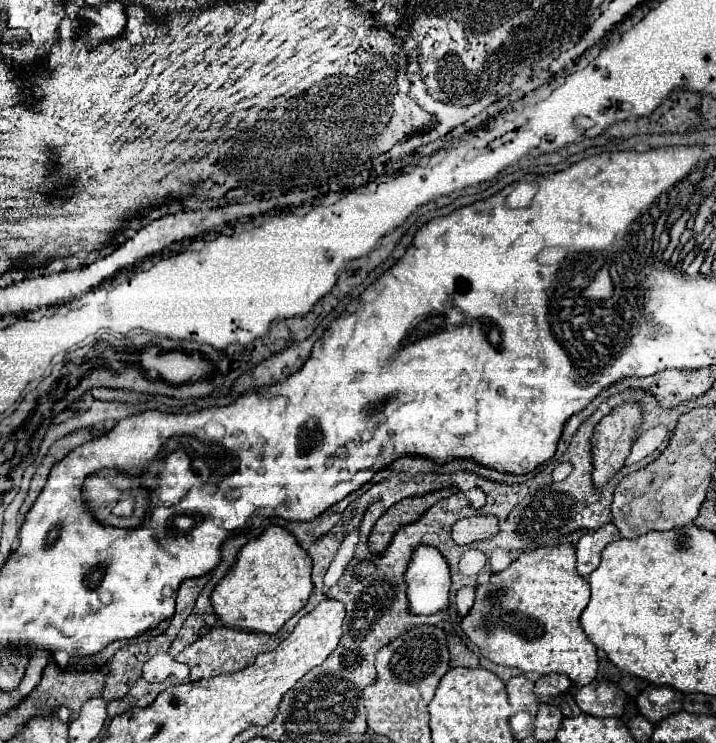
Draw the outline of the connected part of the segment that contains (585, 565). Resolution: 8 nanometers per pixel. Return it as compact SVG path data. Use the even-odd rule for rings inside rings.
M608 523L604 527L600 527L598 531L592 531L592 533L586 533L578 545L576 545L576 555L578 555L578 563L576 563L576 571L582 575L582 577L588 577L598 565L600 565L600 553L602 549L612 543L612 541L618 541L620 539L620 533L618 529Z

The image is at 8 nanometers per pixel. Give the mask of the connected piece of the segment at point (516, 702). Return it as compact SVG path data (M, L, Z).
M516 675L506 683L510 705L516 709L528 709L534 715L536 707L536 695L534 695L534 681L528 675Z

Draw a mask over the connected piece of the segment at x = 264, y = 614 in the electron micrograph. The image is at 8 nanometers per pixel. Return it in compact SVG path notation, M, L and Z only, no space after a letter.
M268 525L260 537L250 539L238 551L230 571L214 587L210 595L214 613L228 627L242 625L242 629L254 633L278 633L278 629L308 603L314 589L310 573L312 559L294 535L278 525Z

